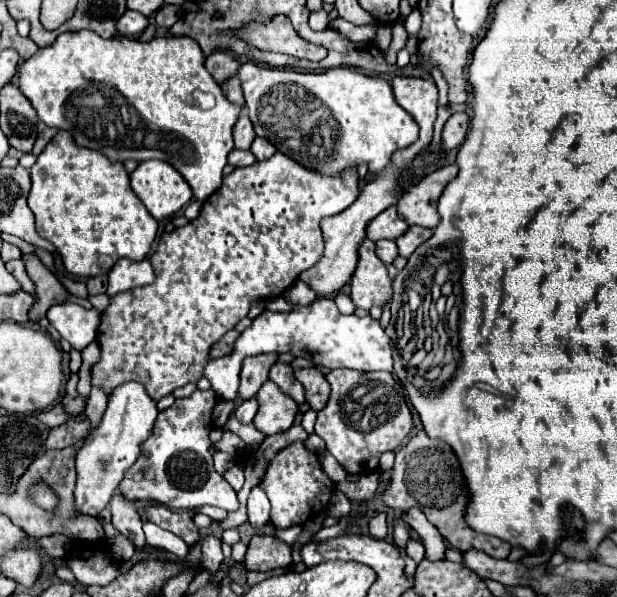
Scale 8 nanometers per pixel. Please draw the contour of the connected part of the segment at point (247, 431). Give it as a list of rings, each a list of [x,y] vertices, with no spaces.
[[[234,417],[228,419],[226,429],[230,429],[230,431],[236,433],[236,435],[240,435],[240,437],[246,441],[246,445],[250,445],[250,443],[262,443],[262,439],[264,439],[264,435],[262,435],[252,423],[250,423],[250,425],[242,425],[242,423],[238,423]]]

